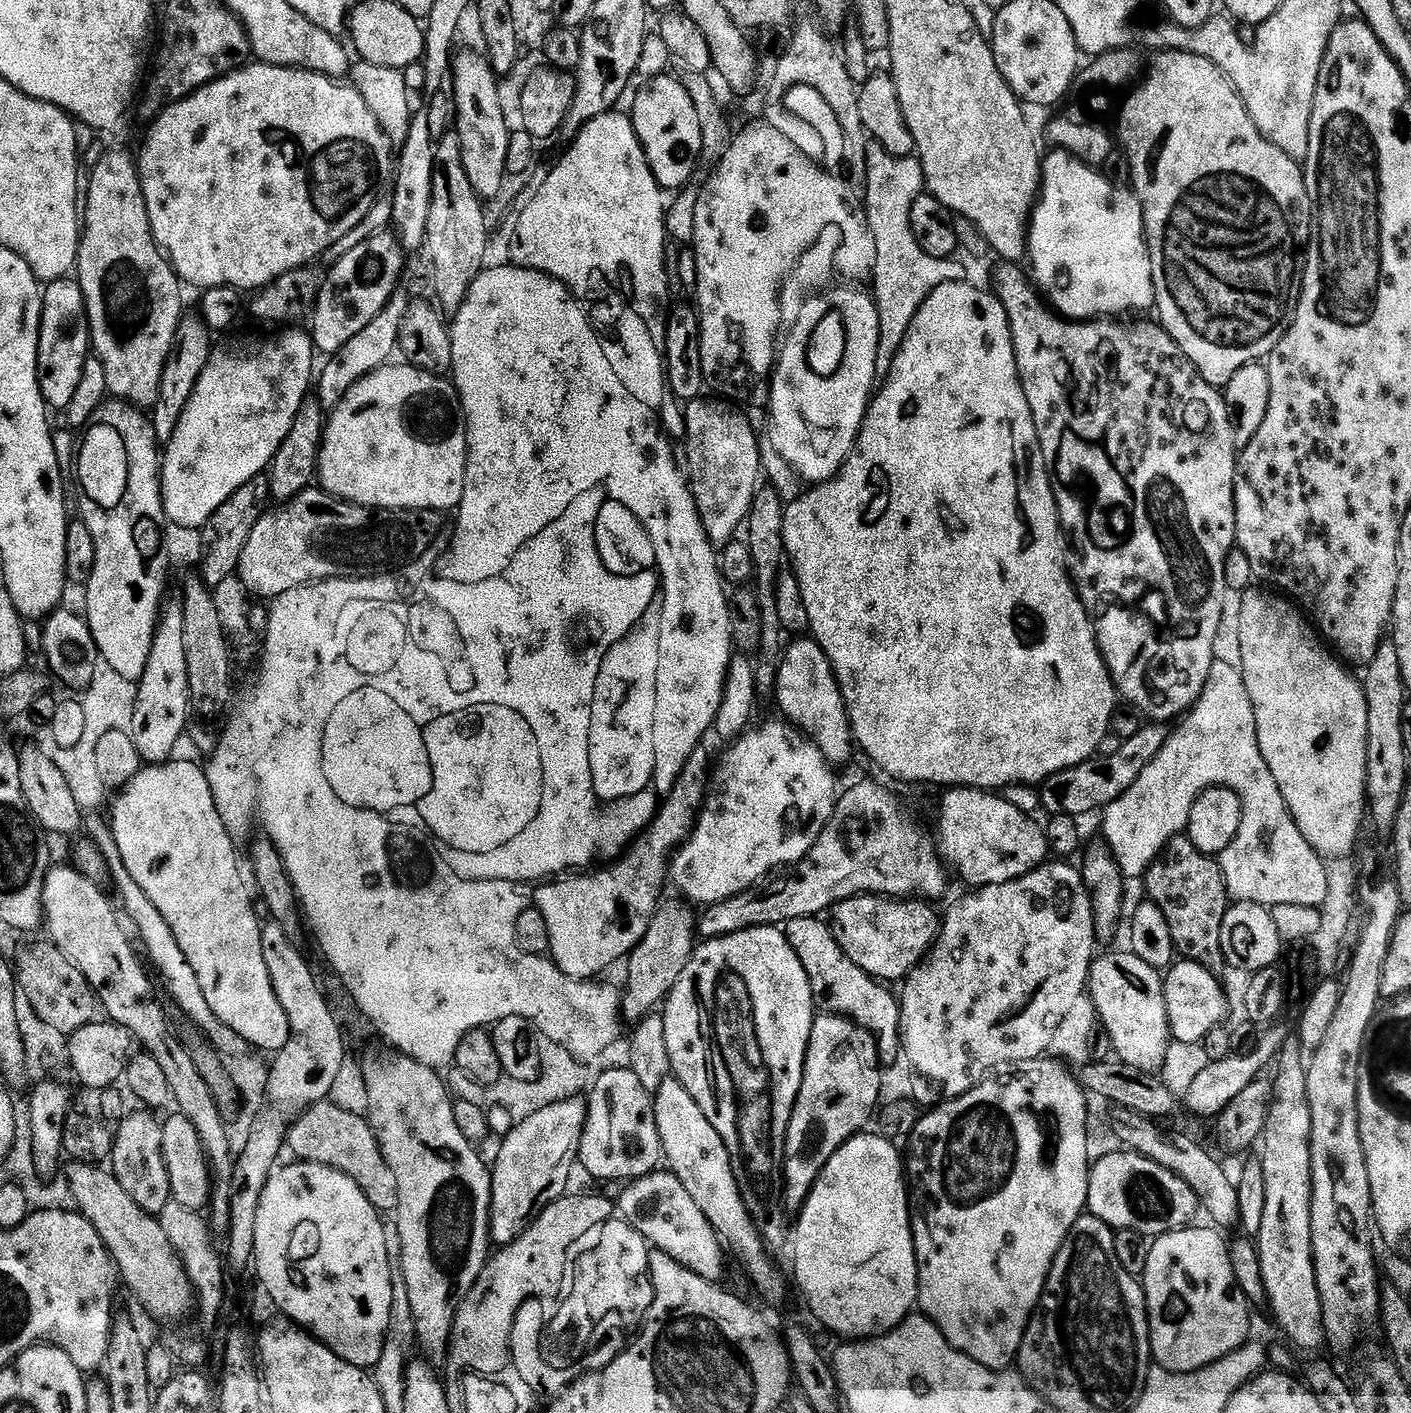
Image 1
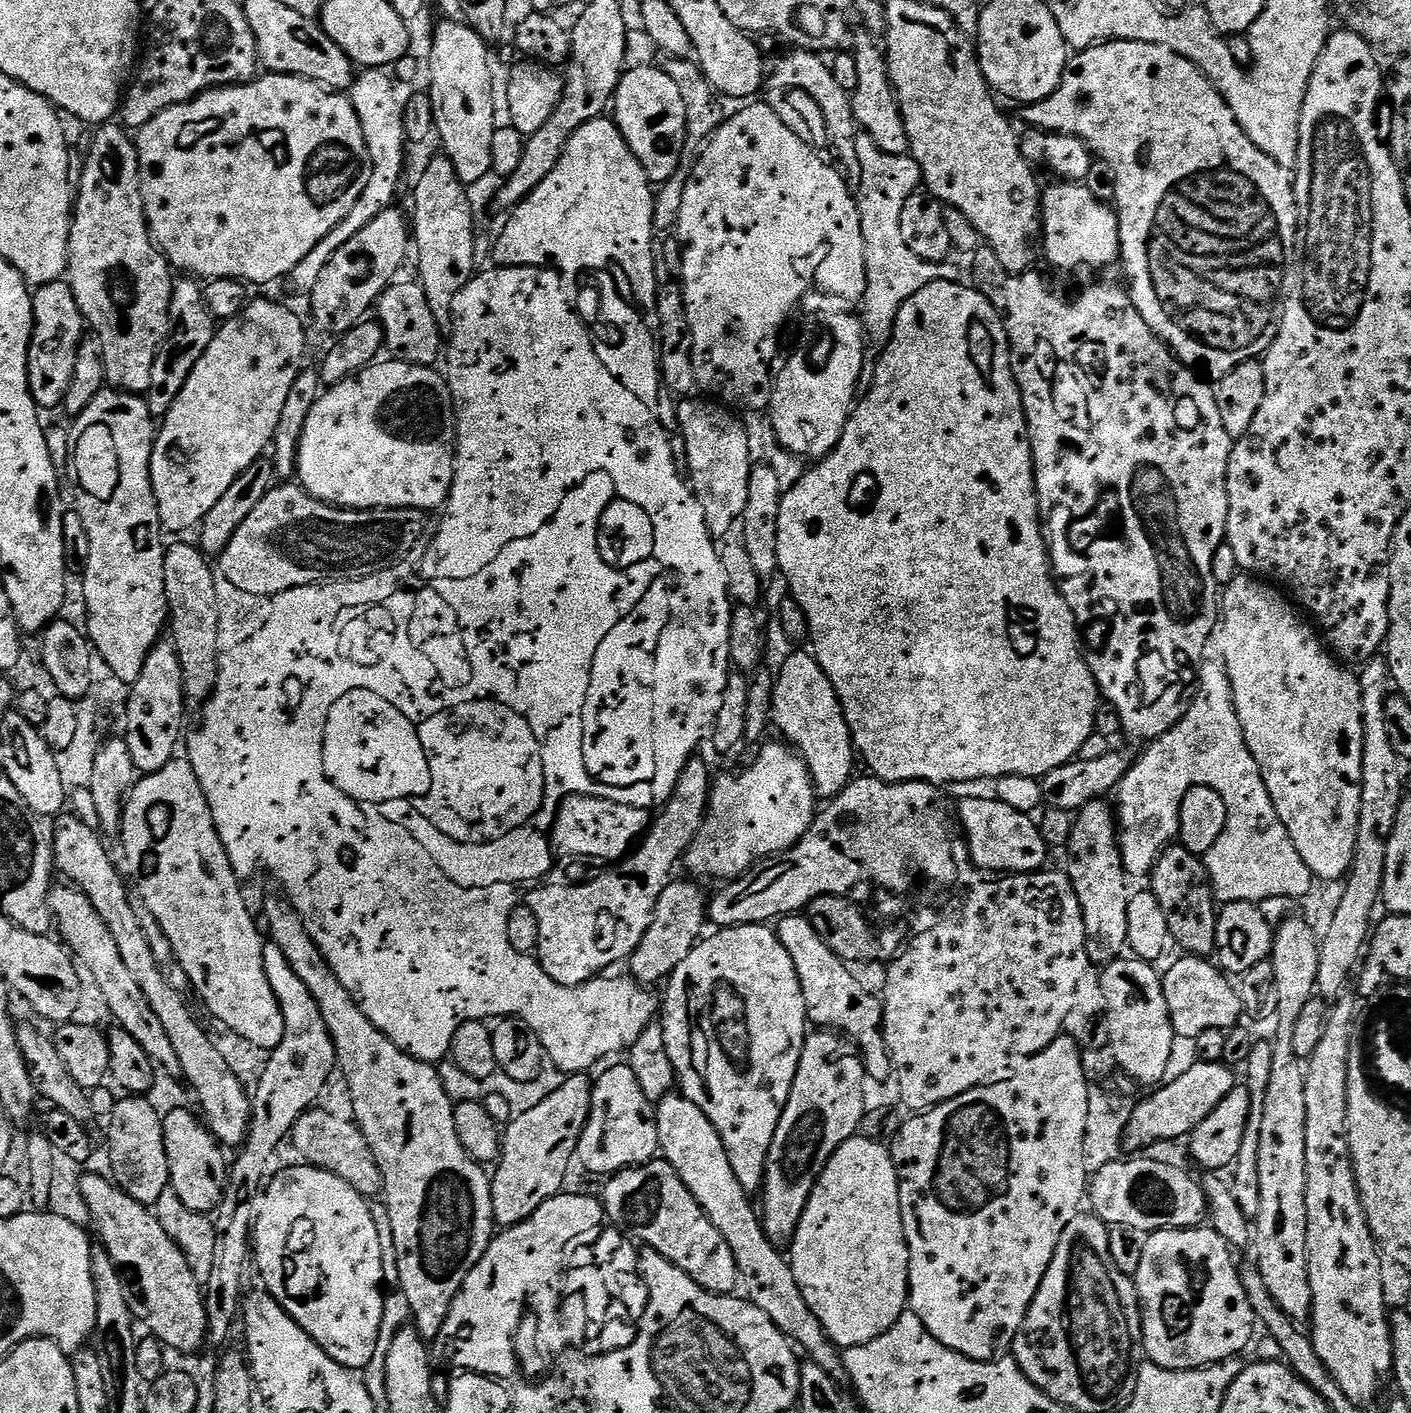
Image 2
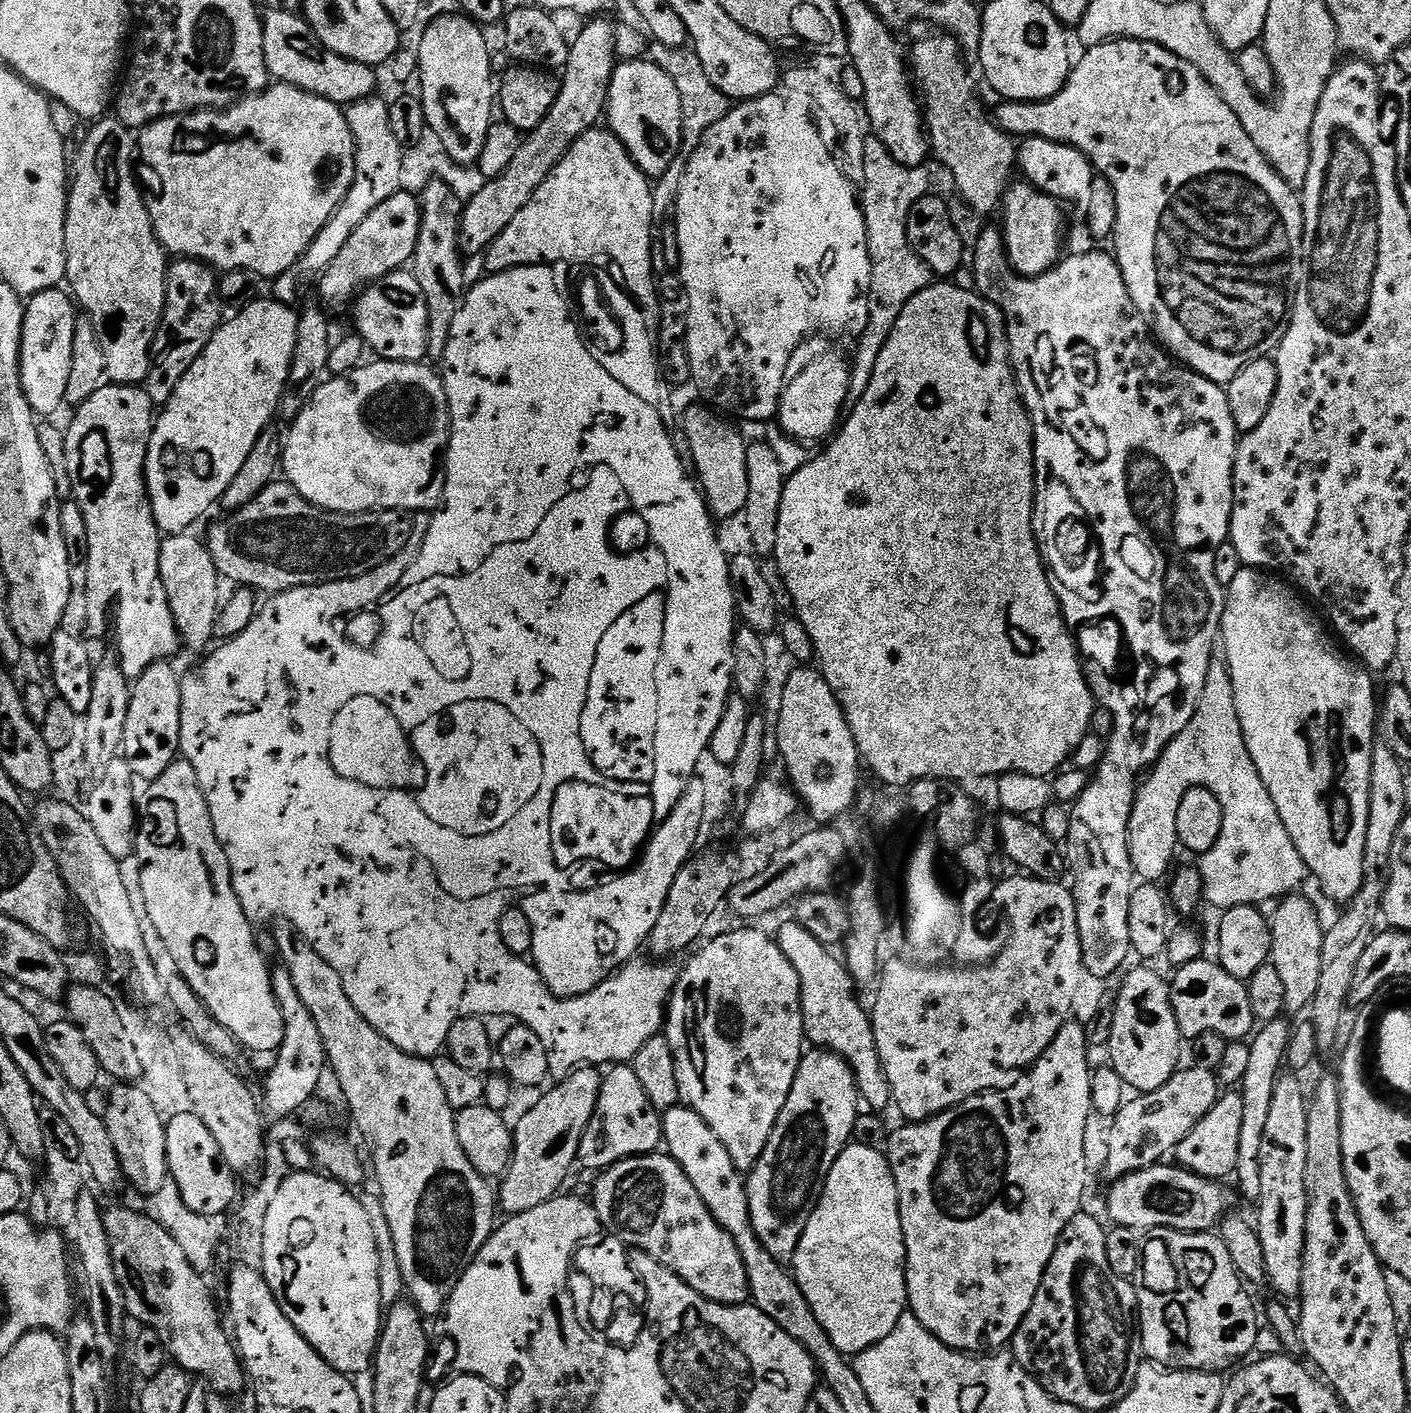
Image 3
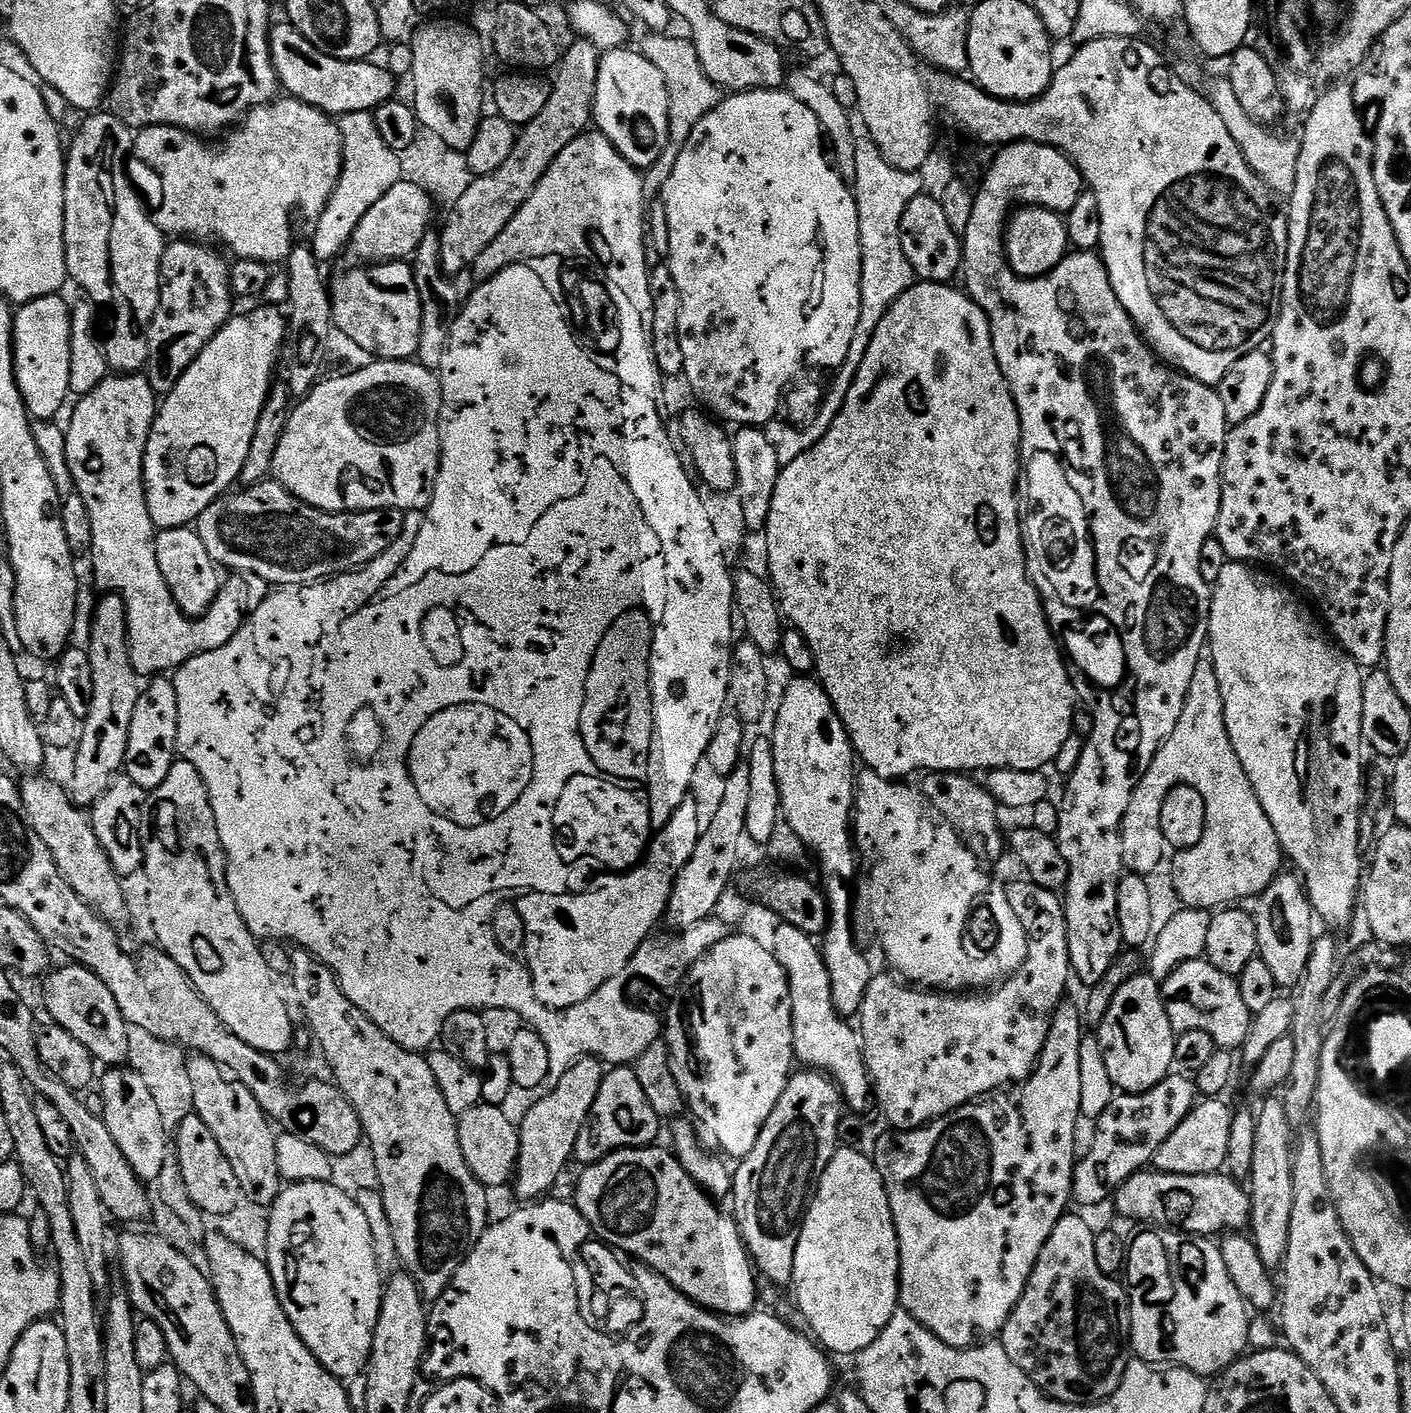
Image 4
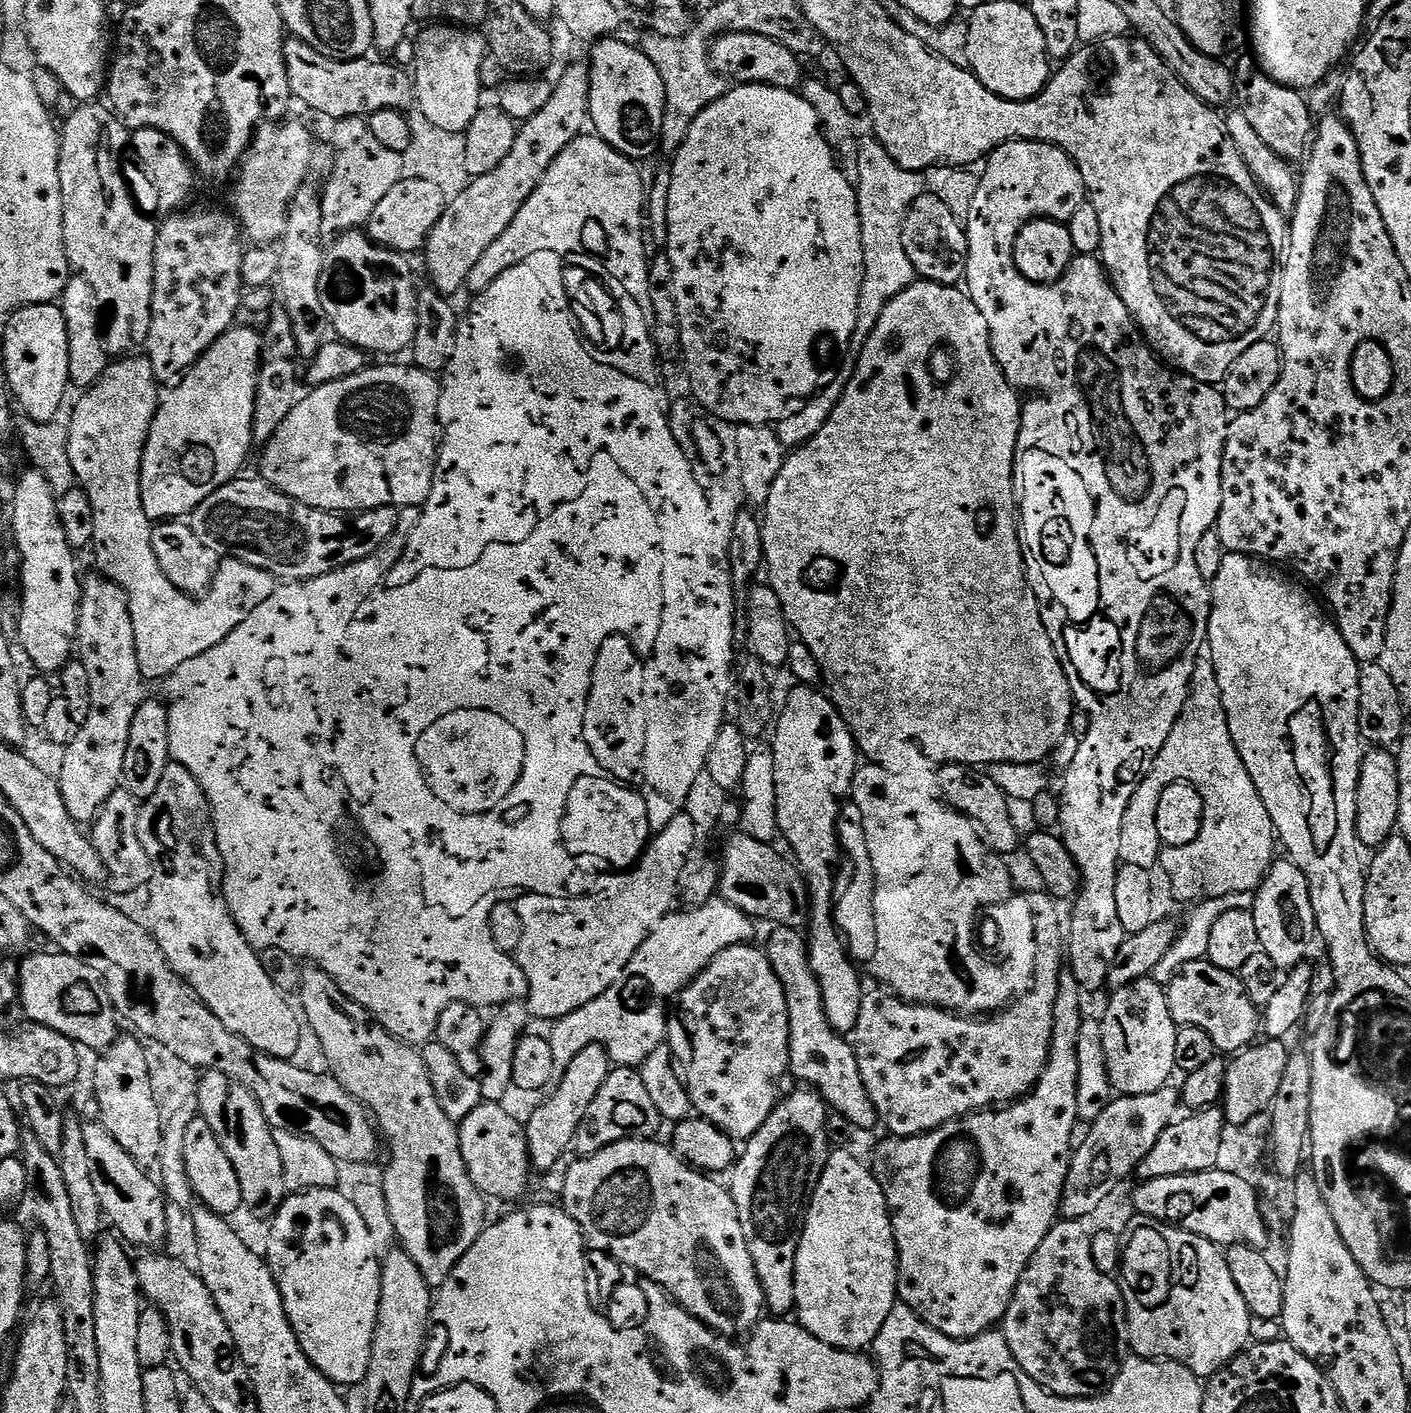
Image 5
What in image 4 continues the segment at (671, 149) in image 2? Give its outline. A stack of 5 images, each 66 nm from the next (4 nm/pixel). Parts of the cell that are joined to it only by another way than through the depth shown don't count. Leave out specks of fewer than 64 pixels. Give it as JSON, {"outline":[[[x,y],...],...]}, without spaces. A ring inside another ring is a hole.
{"outline":[[[625,46],[600,57],[596,101],[592,107],[595,127],[630,163],[646,170],[662,158],[670,134],[668,91],[661,72],[639,50]]]}

